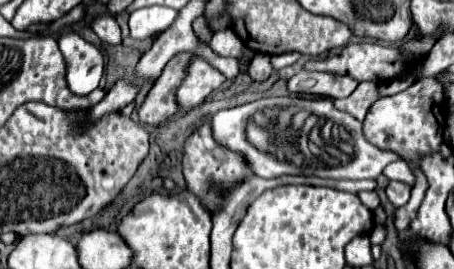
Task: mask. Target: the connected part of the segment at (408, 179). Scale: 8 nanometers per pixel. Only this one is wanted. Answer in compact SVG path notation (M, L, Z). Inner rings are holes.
M398 160L398 162L392 162L384 168L384 176L388 176L390 180L398 180L398 182L404 182L408 184L410 188L414 188L416 184L416 176L412 174L410 166L404 162L404 160Z

